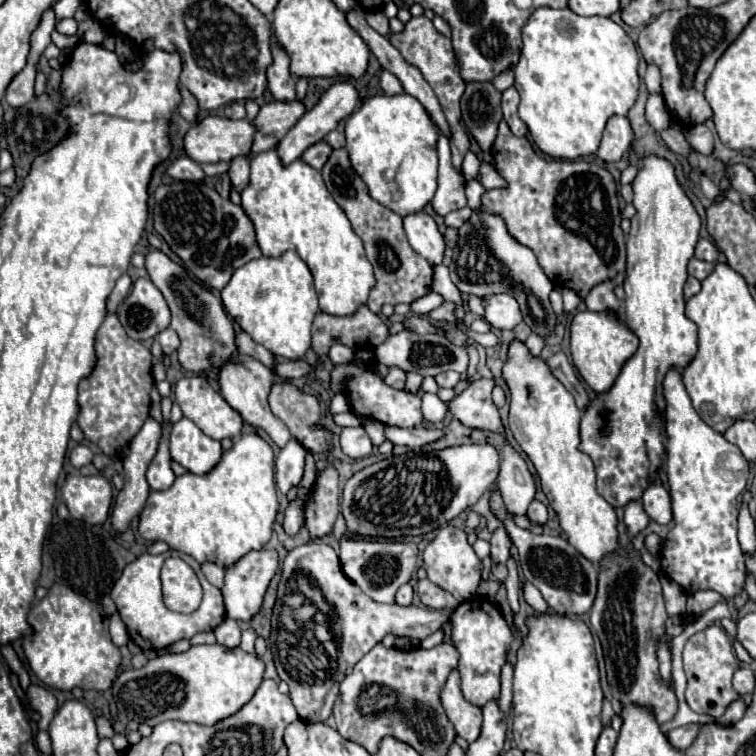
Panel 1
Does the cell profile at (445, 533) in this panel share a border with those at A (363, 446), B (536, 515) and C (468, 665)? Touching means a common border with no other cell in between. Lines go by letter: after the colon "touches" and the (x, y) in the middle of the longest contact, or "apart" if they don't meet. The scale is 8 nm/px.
A: apart
B: apart
C: touches (468, 599)

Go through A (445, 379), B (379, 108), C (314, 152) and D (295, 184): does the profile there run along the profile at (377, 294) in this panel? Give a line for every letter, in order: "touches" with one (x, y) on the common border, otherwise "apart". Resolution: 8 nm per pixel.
A: apart
B: touches (367, 187)
C: touches (326, 160)
D: touches (354, 233)

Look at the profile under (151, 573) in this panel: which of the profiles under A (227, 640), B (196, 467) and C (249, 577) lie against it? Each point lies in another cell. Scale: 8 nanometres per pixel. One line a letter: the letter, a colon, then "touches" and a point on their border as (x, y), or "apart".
A: touches (219, 623)
B: apart
C: touches (223, 601)

